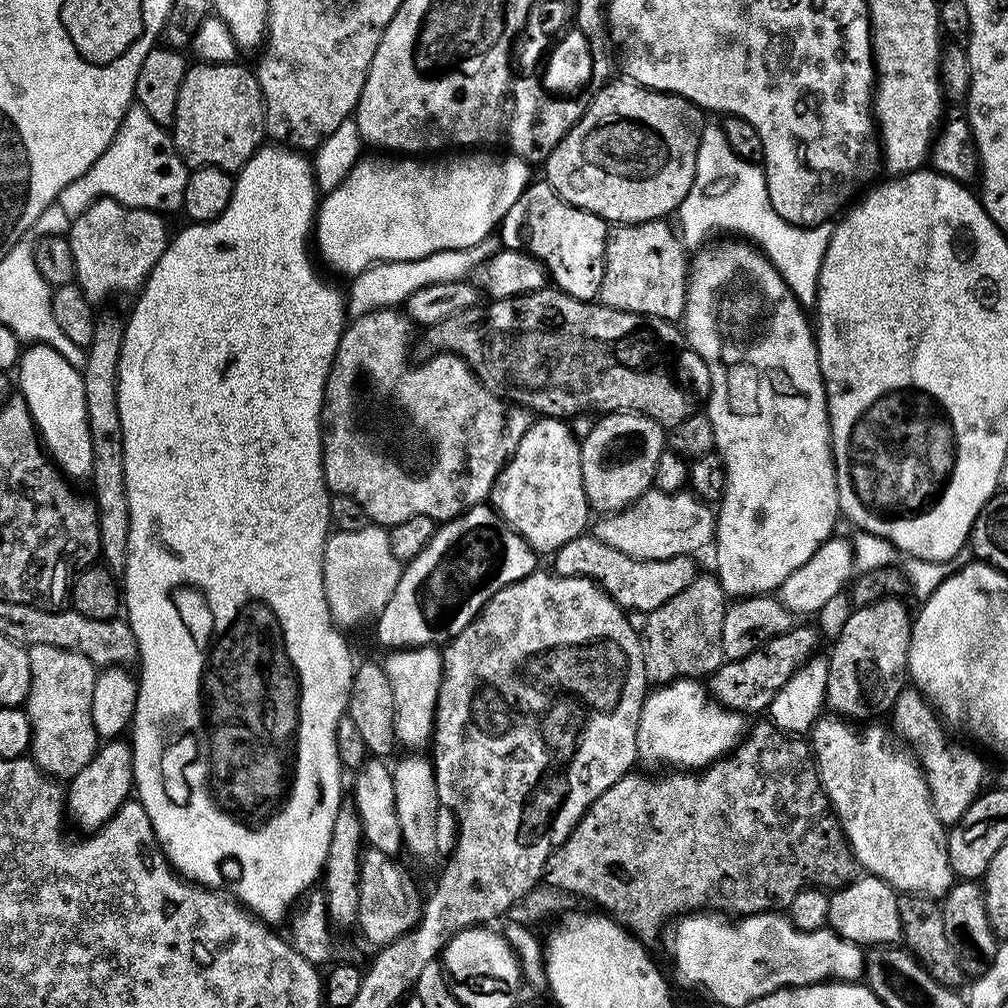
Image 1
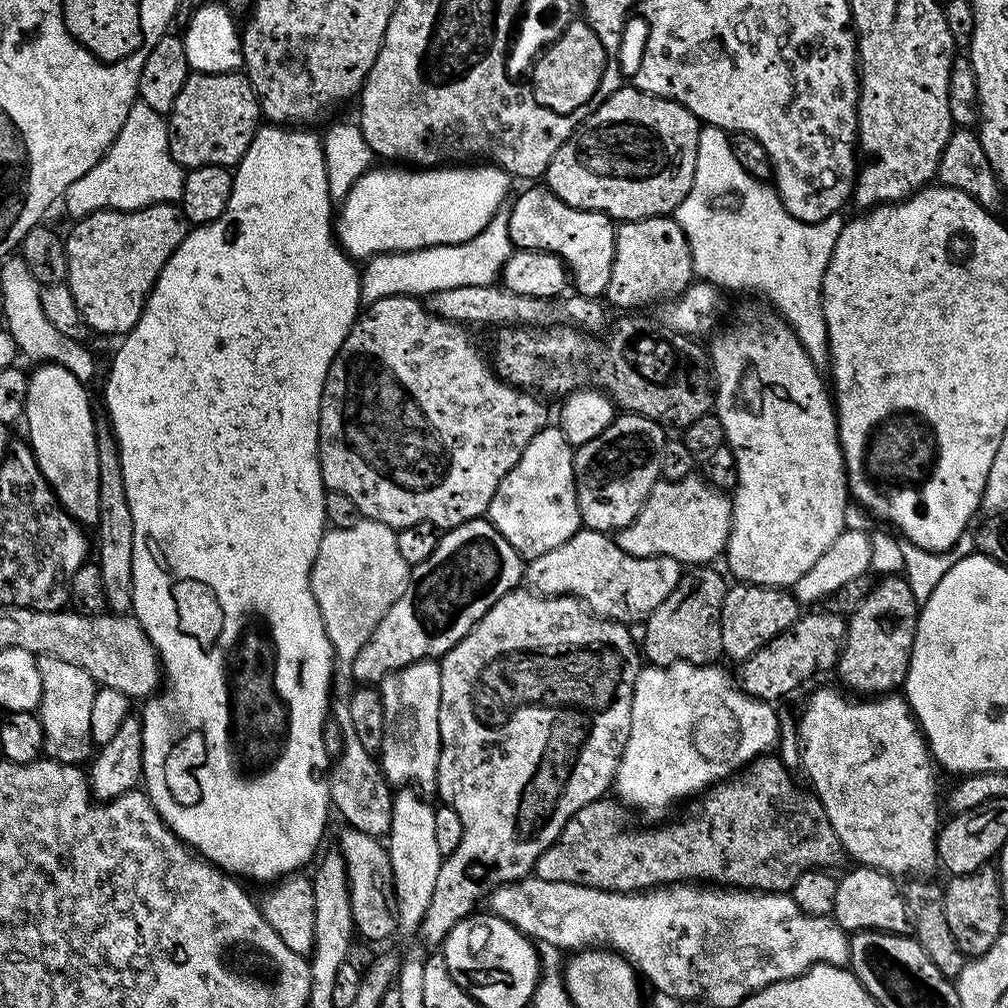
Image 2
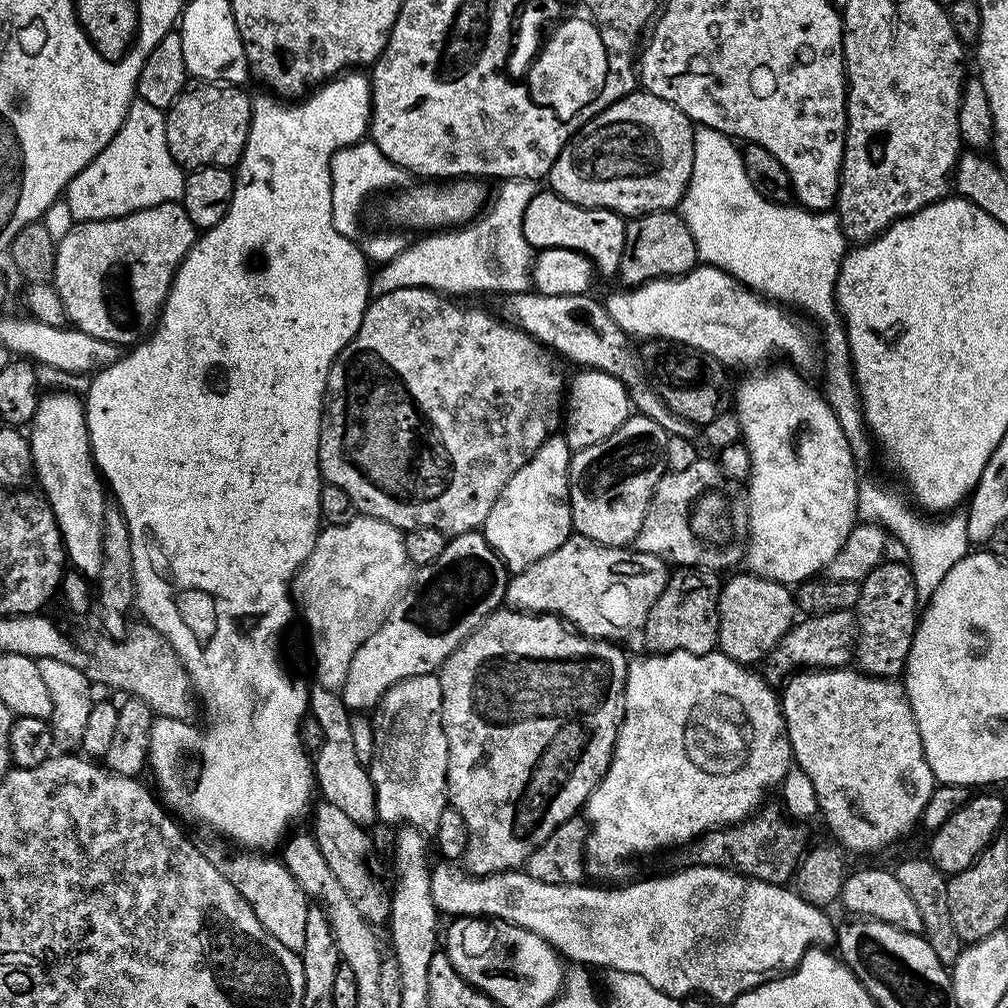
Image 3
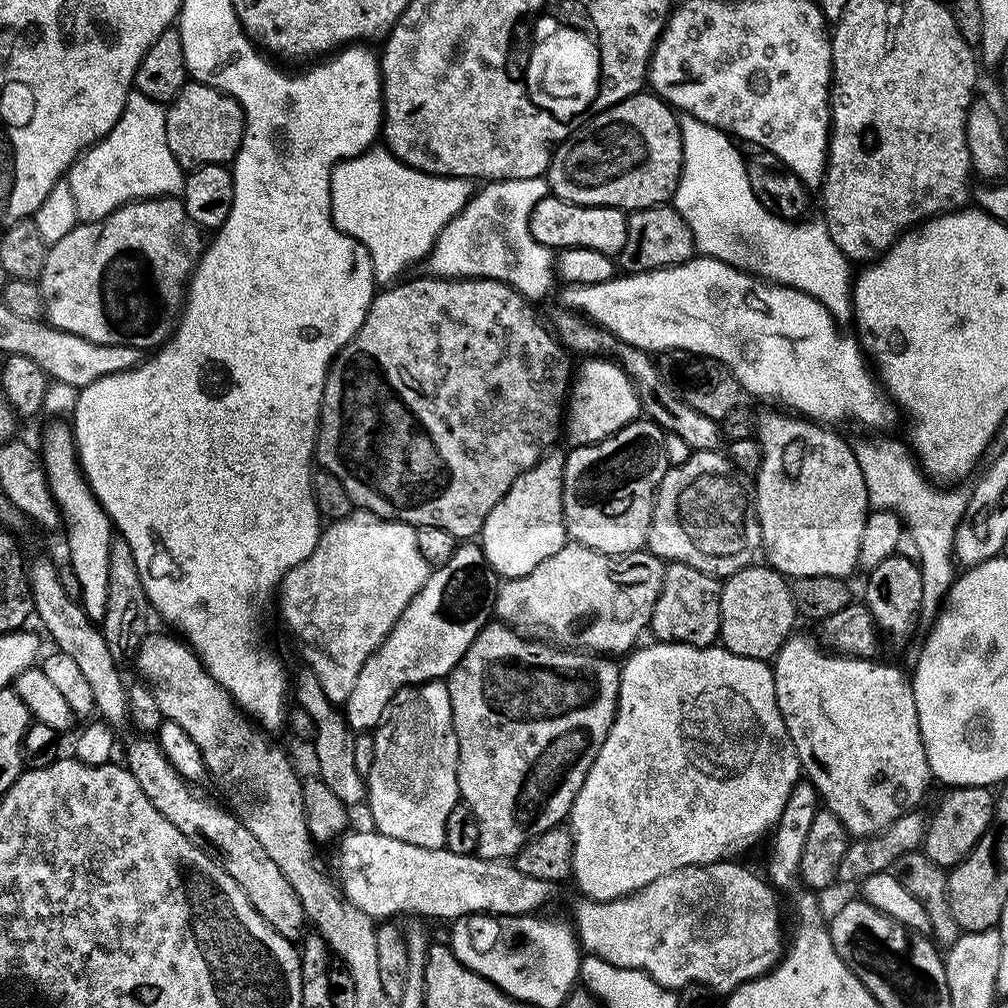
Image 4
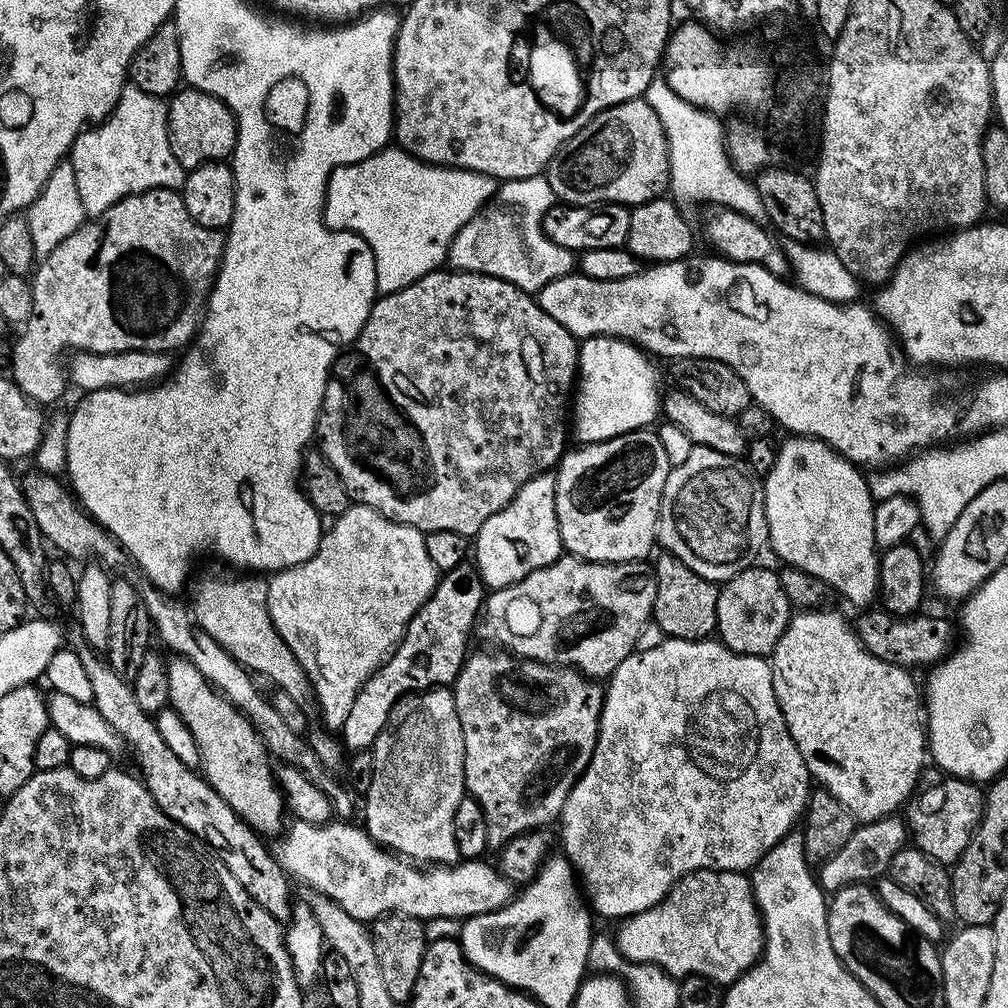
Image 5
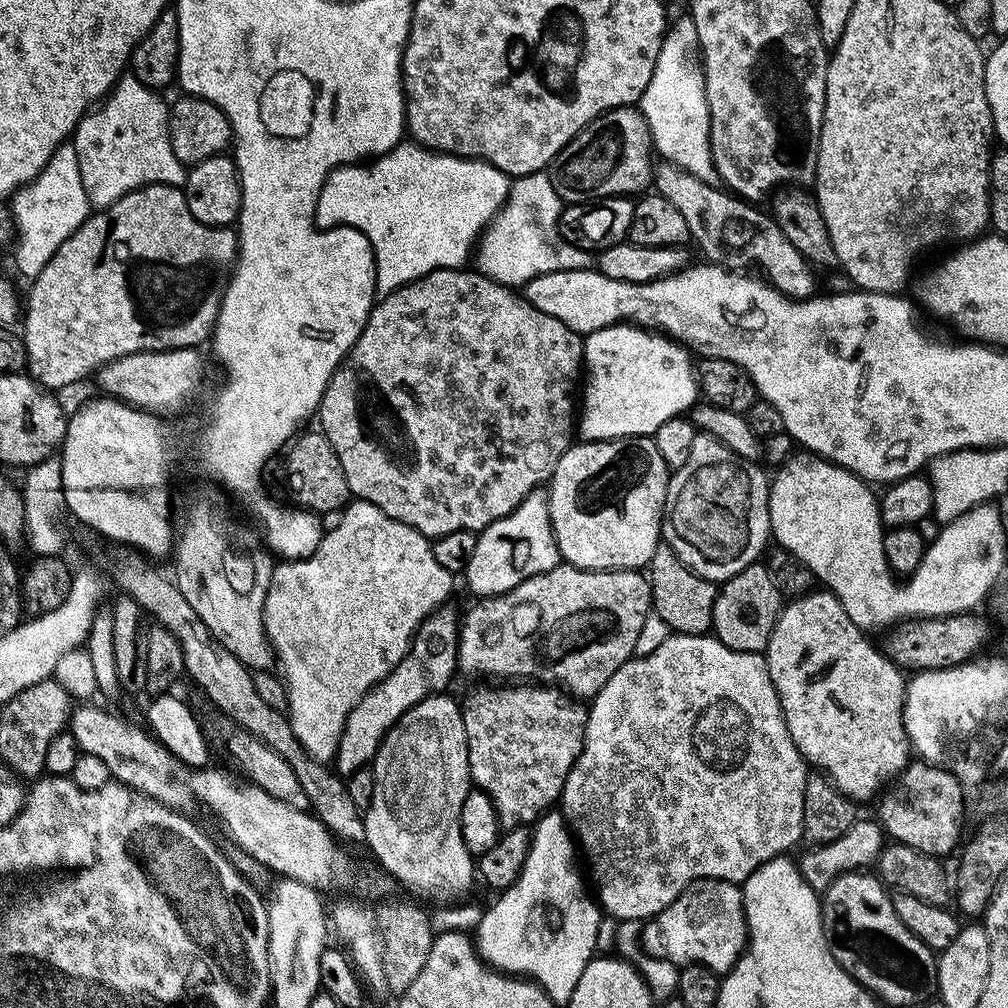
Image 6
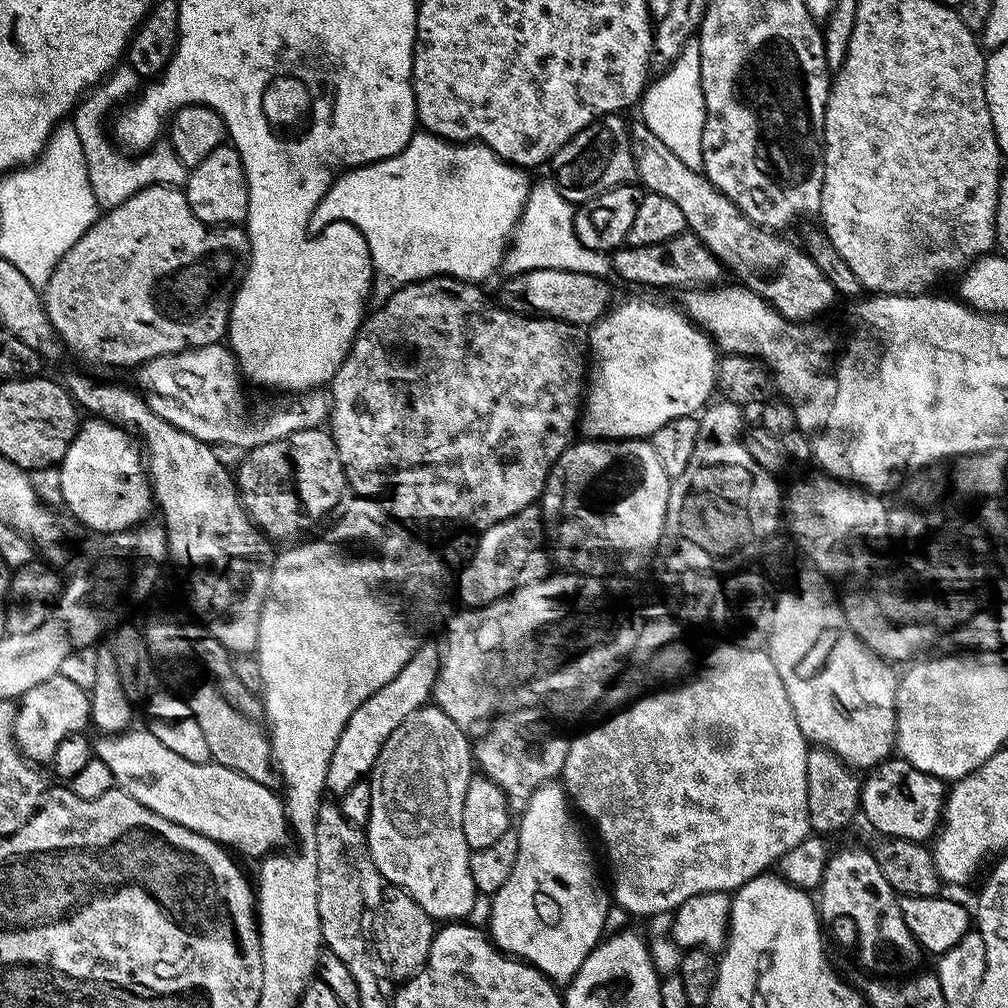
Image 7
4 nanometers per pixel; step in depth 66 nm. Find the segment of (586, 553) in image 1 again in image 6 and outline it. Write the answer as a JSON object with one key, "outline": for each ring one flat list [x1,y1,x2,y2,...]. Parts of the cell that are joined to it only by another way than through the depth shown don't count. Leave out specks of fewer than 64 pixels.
{"outline":[[563,562,556,565,554,570,550,570,549,572,543,572,542,574,538,574,537,576,532,576,526,582,522,582,518,587,514,589,513,592,503,592,501,596,494,596,491,598,481,599,479,602,476,602,476,605,473,606,472,609,469,610,468,613,463,613,462,619,460,620,460,639,456,645,456,658,458,661,458,668,461,673,463,672,485,672,488,676,497,676,497,681,500,682,516,682,516,681,524,681,524,682,539,682,544,686,555,686,561,690,563,690,567,695,573,698,591,698,602,690,602,686,606,686,606,682,610,682,610,678,615,672,617,672,621,666,626,663,626,661,631,660,634,653,637,651,636,643,640,640,640,635,644,632,644,623,647,622,648,616,650,620,650,613,652,612,652,587,650,586,650,582,648,581,647,575,643,571,634,569,634,568,616,568,613,572,595,572,594,570,590,570,589,568,575,568,573,564,565,564]]}

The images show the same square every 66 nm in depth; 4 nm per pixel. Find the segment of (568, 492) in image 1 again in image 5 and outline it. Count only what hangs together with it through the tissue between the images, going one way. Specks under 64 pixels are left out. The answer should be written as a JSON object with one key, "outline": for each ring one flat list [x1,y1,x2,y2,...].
{"outline":[[551,471,530,478,507,506,482,522,474,537,476,569,492,590,516,584,526,578,526,574,550,566,563,552,556,509,556,478]]}

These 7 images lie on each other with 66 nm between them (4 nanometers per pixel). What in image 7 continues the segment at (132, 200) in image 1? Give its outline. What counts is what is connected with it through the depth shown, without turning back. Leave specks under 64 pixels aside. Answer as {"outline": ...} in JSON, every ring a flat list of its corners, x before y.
{"outline":[[131,70,120,71,109,72,95,88,89,88,70,116,70,122,74,130,78,130,78,138,82,140,82,154,86,156,90,190,94,190,96,203,104,210,126,202,126,198,155,184,183,185,189,173,189,169,174,154,171,143,157,142,139,154,129,154,114,143,108,129,110,117,114,110,131,101,142,88,140,75]]}

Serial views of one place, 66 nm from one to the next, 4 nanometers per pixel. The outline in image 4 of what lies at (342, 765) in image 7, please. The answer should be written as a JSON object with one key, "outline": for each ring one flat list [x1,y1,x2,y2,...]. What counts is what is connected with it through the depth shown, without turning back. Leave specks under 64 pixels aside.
{"outline":[[476,542,457,543,450,559,429,571,422,590,410,598,410,606,402,610,388,637,358,670,354,690,342,705,344,719,353,733,372,732,398,690,449,676,470,642,493,619,501,583,501,577,486,562,484,549]]}

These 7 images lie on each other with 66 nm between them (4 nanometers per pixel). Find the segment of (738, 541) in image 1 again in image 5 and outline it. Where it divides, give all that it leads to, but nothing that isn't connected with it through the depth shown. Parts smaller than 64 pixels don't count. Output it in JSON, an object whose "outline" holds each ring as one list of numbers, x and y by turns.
{"outline":[[795,434,789,435,788,440,779,441,776,449,776,457,770,466,768,475,763,477,762,483,764,485,764,504,766,522,768,523,768,544,770,548,776,551,776,556,785,565,796,567,800,571,805,571,822,582,829,585,833,593,841,592,846,599,852,604,868,604,877,599,878,596,878,547,875,542,874,532,874,501,872,492,868,489,868,482,865,473,861,471,857,465,845,458,842,454,838,454,826,442,816,440,812,436,797,436]]}

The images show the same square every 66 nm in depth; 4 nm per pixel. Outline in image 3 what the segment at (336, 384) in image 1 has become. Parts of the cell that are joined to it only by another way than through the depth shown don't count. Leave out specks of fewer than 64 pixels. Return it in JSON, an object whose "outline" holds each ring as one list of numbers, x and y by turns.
{"outline":[[429,288,390,290,390,294,382,294,381,296,369,299,368,308,362,314,362,322,358,326,354,338,350,338,350,342,346,342,346,346,336,355,336,359,332,361,332,365,328,371,328,381,326,382,326,390,324,391,324,413,322,414,322,422,320,423,320,445,318,446,321,477,327,483,346,490,347,496,354,501,357,513,373,516,401,530,417,528,418,526,434,526,434,530,442,530,445,536,449,538,460,536,464,532,475,532,483,529,486,522,486,514,490,514,491,508,494,507,494,502,498,502,498,494,502,494,503,488,506,487,506,482,510,482,510,478,514,478,514,474,518,474,518,470,522,470,522,466,526,466,526,462,530,462,530,458,536,453,538,446,561,427,562,405,566,400,566,376,564,380,559,366,556,365,558,363,557,357,549,349,541,346,536,339,528,336,522,329,512,327,511,324,501,319,499,315,493,314,491,316,484,308,463,308,460,304,463,303,457,302,455,299,430,290]]}

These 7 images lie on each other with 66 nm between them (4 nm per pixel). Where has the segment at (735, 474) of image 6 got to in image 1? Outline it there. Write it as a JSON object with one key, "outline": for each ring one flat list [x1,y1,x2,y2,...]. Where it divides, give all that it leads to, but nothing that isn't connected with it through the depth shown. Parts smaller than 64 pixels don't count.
{"outline":[[651,487,643,492,629,508,609,512,594,524,594,535,606,546,630,554,639,560,665,560,685,554,697,554,713,543,716,535,716,517,707,503,693,496,691,491,664,492]]}

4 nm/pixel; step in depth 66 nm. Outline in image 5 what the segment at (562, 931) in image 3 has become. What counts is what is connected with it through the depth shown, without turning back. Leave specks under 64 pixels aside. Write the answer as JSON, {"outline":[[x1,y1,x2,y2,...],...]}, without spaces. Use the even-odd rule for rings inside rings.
{"outline":[[293,819,287,825,288,833,280,840,280,849,275,849,274,855,279,860,289,877,310,884,315,893,328,896,350,918,361,922,371,922,390,912,401,912,403,916,412,916,416,920,431,922,431,920,463,921,470,916,486,914,506,906,514,899,514,885,500,873,499,867,487,864,487,859,461,859,455,866,420,867,396,855,395,852,381,848,363,827,348,824,352,822,329,822,327,824,311,824],[698,870,686,874,650,910,627,917,614,932,615,942,626,960,652,963,675,978,705,976,715,984,727,986,760,959,764,951,764,921,752,893,751,879,743,872]]}

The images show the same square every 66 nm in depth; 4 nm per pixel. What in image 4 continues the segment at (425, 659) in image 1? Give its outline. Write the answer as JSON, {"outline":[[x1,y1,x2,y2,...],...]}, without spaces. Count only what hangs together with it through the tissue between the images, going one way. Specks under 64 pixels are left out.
{"outline":[[431,680,398,690,374,729,374,766,366,777,371,827,410,846,443,848,446,818,459,800,458,734,454,734,447,683]]}

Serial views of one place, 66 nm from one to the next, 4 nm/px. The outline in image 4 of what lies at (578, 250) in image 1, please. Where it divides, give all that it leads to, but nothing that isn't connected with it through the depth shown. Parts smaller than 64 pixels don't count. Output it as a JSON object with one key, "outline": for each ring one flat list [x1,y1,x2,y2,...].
{"outline":[[551,194,542,198,530,214,530,234,534,234,539,244,553,250,589,248,613,258,619,257,622,246,626,246,627,225,625,209,606,206,587,208,585,204,572,204]]}

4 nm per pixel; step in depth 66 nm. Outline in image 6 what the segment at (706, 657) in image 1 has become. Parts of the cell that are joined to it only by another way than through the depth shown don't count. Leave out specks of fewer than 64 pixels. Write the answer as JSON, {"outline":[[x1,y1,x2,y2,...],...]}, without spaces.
{"outline":[[662,542,646,565,652,587,652,612,673,633,681,636,703,636,712,627,717,585,686,567,670,545]]}

